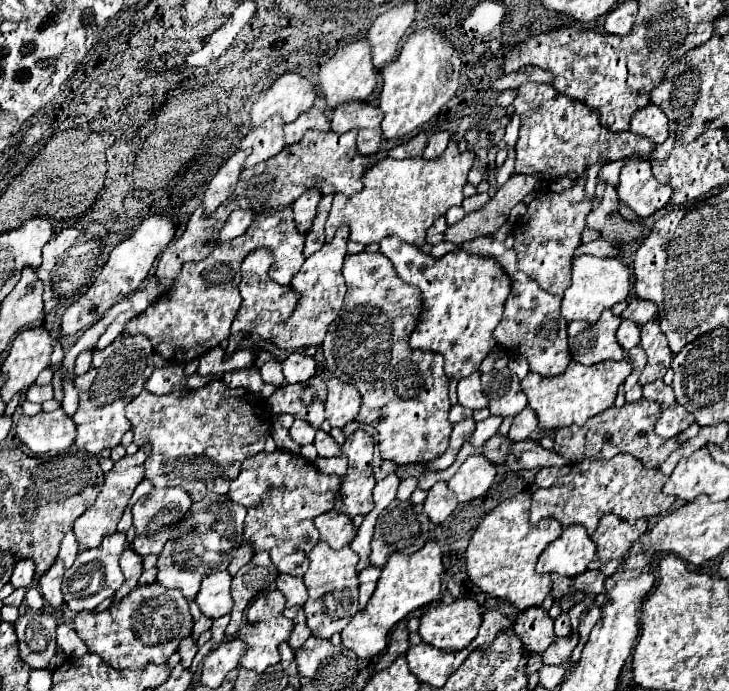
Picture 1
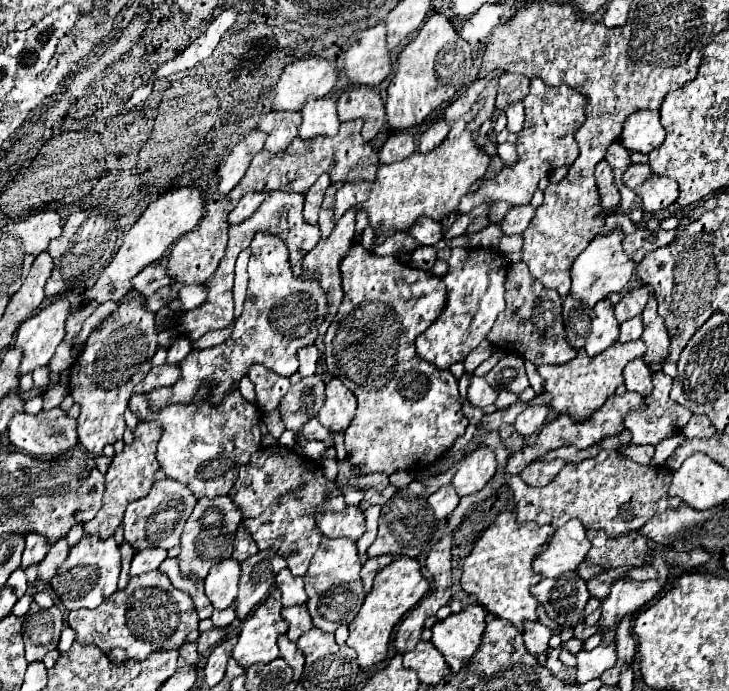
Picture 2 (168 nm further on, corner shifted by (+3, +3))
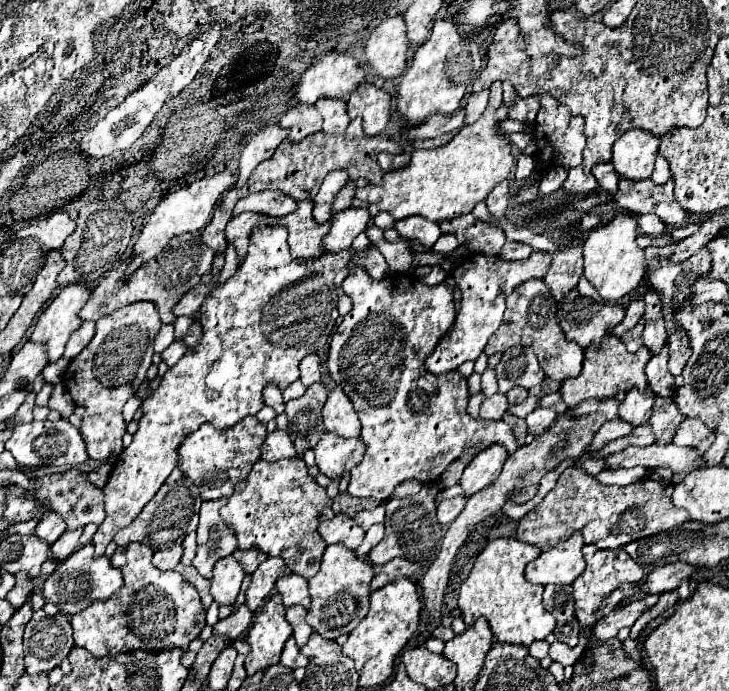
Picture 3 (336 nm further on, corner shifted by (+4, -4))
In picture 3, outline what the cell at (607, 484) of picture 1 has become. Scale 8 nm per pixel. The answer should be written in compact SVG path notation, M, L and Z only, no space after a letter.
M569 467L561 473L557 485L547 493L547 497L519 521L517 539L537 545L541 551L549 551L557 543L569 539L575 531L581 531L585 543L593 543L599 549L619 549L631 541L643 539L645 535L675 529L689 519L687 511L673 507L671 493L673 485L649 477L623 487L601 485L583 469Z

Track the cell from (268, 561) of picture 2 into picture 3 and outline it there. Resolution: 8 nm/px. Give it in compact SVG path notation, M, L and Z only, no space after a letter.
M269 557L269 559L265 559L257 567L257 571L251 575L253 581L251 581L249 589L247 589L247 601L245 601L247 607L251 611L257 611L263 605L263 601L269 597L271 589L275 587L275 581L281 575L285 575L285 573L287 573L287 567L281 561L281 557Z

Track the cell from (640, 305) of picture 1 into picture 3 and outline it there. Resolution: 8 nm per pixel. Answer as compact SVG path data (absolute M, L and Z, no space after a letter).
M639 299L639 301L631 301L629 307L627 307L627 313L625 313L625 319L623 319L619 325L615 325L615 327L611 329L611 333L613 333L613 335L623 335L625 331L633 329L633 327L637 325L637 321L641 319L643 311L645 311L645 303L643 303L641 299Z

